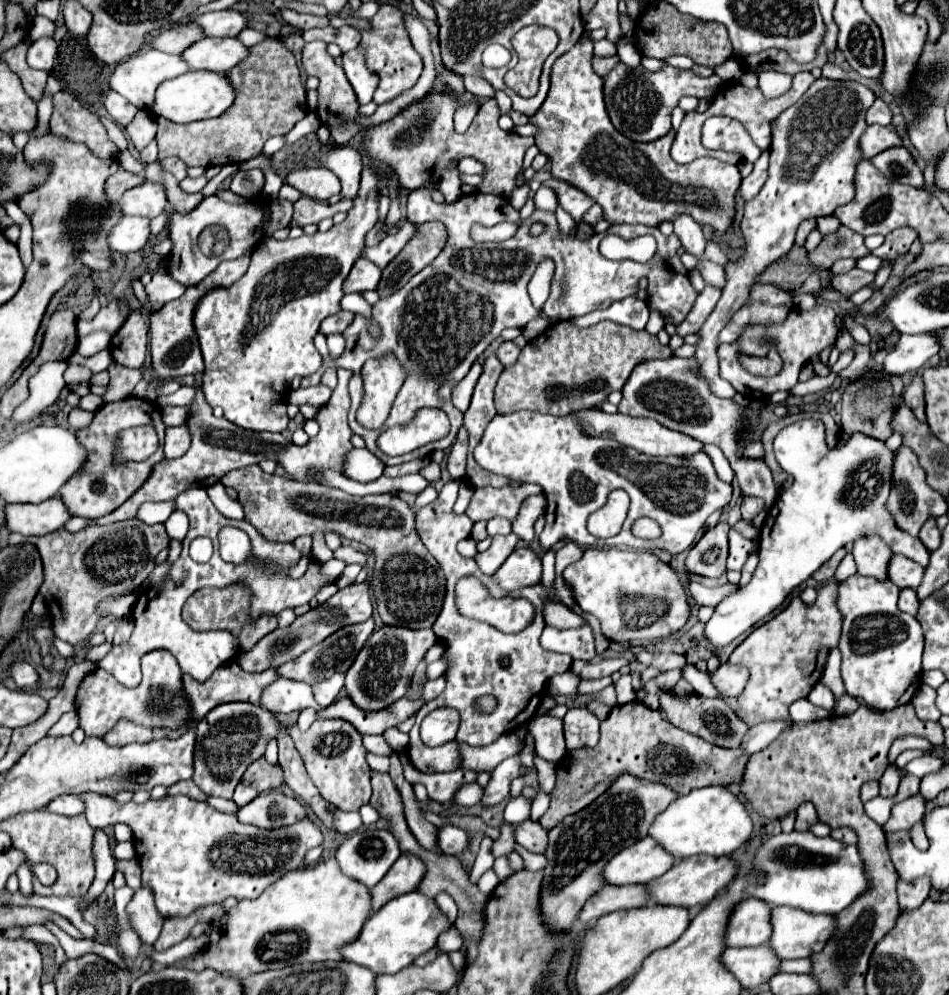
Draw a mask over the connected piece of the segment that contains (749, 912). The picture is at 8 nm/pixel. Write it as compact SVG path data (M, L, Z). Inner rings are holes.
M747 897L733 907L727 931L727 947L757 947L765 945L771 937L771 907L761 899Z

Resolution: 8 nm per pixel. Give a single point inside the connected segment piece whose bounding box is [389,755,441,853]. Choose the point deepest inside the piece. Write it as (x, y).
(423, 830)

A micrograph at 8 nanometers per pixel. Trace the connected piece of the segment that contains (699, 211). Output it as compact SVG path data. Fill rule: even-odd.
M583 35L571 51L567 51L553 63L551 87L547 99L543 101L543 107L529 117L529 121L539 129L535 133L535 145L539 147L541 153L549 157L553 177L577 187L595 203L599 203L603 209L603 219L609 221L611 225L643 223L649 227L659 227L663 221L673 221L675 215L687 213L699 225L707 225L713 229L713 243L727 247L731 239L731 227L735 221L735 197L741 183L739 169L735 165L721 163L713 157L701 157L689 165L675 163L669 155L675 139L675 129L671 129L665 137L649 143L637 143L621 135L613 127L605 111L603 79L595 75L595 71L591 69L591 57L593 57L593 41L587 35Z

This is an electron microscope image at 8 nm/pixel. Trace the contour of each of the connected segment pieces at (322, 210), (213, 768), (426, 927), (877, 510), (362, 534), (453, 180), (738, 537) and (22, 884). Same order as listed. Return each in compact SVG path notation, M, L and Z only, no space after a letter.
M301 197L295 205L293 205L293 221L291 225L299 225L305 227L307 223L319 223L325 217L333 217L339 211L349 211L353 207L353 201L339 201L335 205L325 205L321 201L309 199L309 197Z
M225 703L207 713L195 727L195 775L193 781L207 793L231 799L237 783L241 781L247 767L263 757L265 747L279 733L279 721L263 709L251 703Z
M401 895L391 899L389 903L385 903L379 911L375 911L367 923L363 925L359 937L351 943L345 943L343 947L339 947L341 955L343 955L343 961L347 963L357 963L357 965L363 965L367 969L371 969L373 973L397 973L401 971L403 967L411 965L413 959L429 949L435 947L435 933L439 935L441 931L445 931L449 925L449 921L435 909L435 905L431 905L431 909L427 911L427 919L421 919L417 921L417 925L413 925L413 917L411 911L405 911L405 919L403 919L403 911L401 911Z
M801 419L779 431L779 435L775 437L775 457L779 465L795 477L795 483L787 491L783 491L773 503L771 511L767 511L767 519L759 533L759 565L753 573L753 579L739 591L727 595L715 607L713 617L705 623L703 639L713 651L721 651L735 637L749 631L755 623L771 615L797 585L805 583L825 561L829 561L829 557L837 549L845 547L849 541L853 543L859 535L879 533L891 545L893 553L903 553L905 557L923 565L923 569L927 569L929 563L929 551L923 547L923 543L917 537L905 535L905 531L895 525L893 515L885 507L891 491L893 451L887 449L883 441L875 441L861 433L855 433L845 447L829 449L823 437L823 423L819 419Z
M257 465L227 473L221 483L239 493L245 519L249 519L267 541L293 543L293 539L301 535L335 531L341 537L365 543L375 557L371 589L381 621L409 629L433 627L445 597L445 575L417 535L413 509L401 501L399 495L353 497L325 485L299 483L285 475L267 475Z
M425 95L421 101L413 103L395 119L369 127L365 131L363 147L367 149L373 161L391 165L395 169L401 187L419 189L423 183L435 181L447 201L459 199L457 169L449 171L447 169L449 161L461 157L475 157L485 165L485 173L481 177L483 193L493 193L507 199L515 189L515 179L517 173L521 171L523 155L533 145L533 137L513 134L513 131L503 131L497 125L501 113L495 99L487 99L487 103L479 107L471 127L463 135L457 135L453 129L453 113L457 107L459 101L453 95Z
M737 529L729 531L729 557L727 557L727 569L741 571L747 557L755 551L753 543L745 539Z
M25 865L19 867L17 877L19 877L19 891L21 891L23 895L31 895L31 893L33 893L33 887L31 887L31 879L33 879L33 875L29 873L29 869L27 869Z

